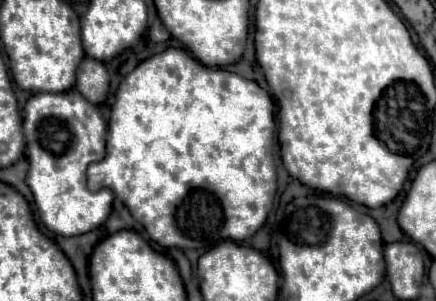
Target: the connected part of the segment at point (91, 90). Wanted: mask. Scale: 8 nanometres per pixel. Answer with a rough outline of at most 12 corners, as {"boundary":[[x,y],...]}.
{"boundary":[[93,58],[79,64],[75,88],[91,104],[109,92],[109,72]]}

